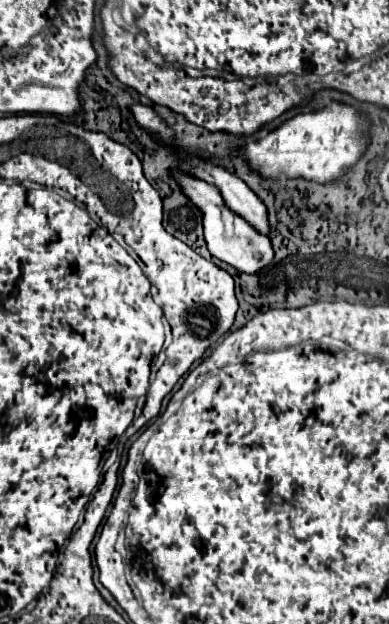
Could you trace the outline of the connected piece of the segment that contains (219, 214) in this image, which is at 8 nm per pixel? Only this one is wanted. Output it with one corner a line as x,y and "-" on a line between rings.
170,170
170,176
178,182
180,190
184,190
184,196
188,196
196,204
196,208
202,212
204,238
206,238
208,250
214,258
218,258
226,264
232,264
236,270
246,272
246,274
256,274
258,270
262,270
266,264
272,262
274,250
272,250
268,236
256,232
256,228
252,228
252,224
248,224
242,216
236,216
236,212
232,212
224,204
224,198
220,196
218,188
212,188
212,184
198,180
194,176
180,174
178,170

